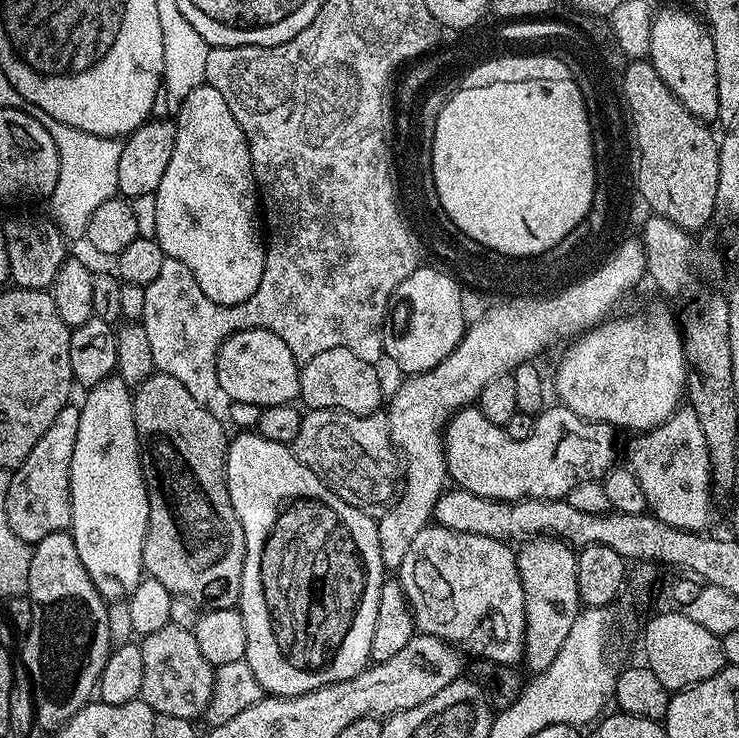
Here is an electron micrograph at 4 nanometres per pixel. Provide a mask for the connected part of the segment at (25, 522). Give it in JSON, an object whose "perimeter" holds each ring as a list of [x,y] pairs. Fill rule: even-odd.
{"perimeter":[[[69,402],[62,410],[58,410],[58,418],[50,422],[46,434],[38,438],[34,450],[12,472],[10,490],[6,494],[6,518],[10,522],[10,530],[18,534],[30,546],[35,546],[46,534],[63,532],[72,523],[72,495],[70,494],[70,462],[74,458],[74,442],[78,442],[79,407]]]}

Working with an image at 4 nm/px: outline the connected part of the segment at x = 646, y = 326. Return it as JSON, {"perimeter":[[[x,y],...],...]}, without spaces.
{"perimeter":[[[652,308],[649,312],[644,312],[641,316],[624,316],[621,320],[610,318],[604,323],[589,329],[587,332],[575,337],[568,348],[568,353],[560,360],[560,365],[556,368],[556,392],[560,395],[559,403],[565,408],[574,410],[577,418],[590,420],[598,424],[606,424],[613,429],[629,428],[629,433],[639,434],[649,432],[652,428],[665,424],[671,416],[676,413],[676,409],[681,407],[682,401],[686,396],[686,385],[688,382],[688,363],[684,357],[684,337],[678,327],[678,320],[664,308]]]}

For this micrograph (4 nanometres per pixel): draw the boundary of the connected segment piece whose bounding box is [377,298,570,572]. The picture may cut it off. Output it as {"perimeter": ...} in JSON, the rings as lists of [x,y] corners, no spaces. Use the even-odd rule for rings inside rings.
{"perimeter":[[[508,298],[496,302],[493,308],[488,308],[476,321],[469,323],[464,339],[458,342],[456,349],[445,360],[429,372],[415,373],[407,377],[393,394],[389,408],[386,408],[388,425],[392,444],[401,454],[404,465],[404,479],[401,492],[386,514],[377,519],[379,530],[379,548],[384,567],[387,571],[397,571],[406,556],[415,535],[429,525],[435,513],[438,498],[445,491],[448,482],[445,466],[444,429],[452,415],[461,408],[475,405],[479,401],[482,390],[493,378],[511,373],[520,364],[527,364],[537,359],[539,352],[544,352],[552,343],[561,339],[560,330],[566,318],[570,316],[548,316],[548,304],[543,304],[539,298]],[[506,324],[510,328],[512,340],[506,340]]]}

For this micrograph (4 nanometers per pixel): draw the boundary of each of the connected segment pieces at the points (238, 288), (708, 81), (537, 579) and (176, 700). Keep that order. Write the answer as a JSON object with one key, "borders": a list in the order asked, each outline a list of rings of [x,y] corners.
{"borders":[[[[206,82],[199,84],[197,88],[187,89],[185,96],[188,97],[181,102],[180,113],[174,116],[176,125],[174,155],[170,157],[170,166],[166,166],[166,174],[162,174],[162,182],[158,182],[158,190],[155,193],[157,198],[157,232],[155,239],[160,243],[160,248],[164,251],[167,259],[182,262],[182,266],[186,266],[186,270],[190,270],[190,274],[194,274],[194,278],[207,298],[213,299],[217,304],[246,303],[254,294],[254,290],[258,290],[258,282],[262,282],[264,250],[266,247],[265,241],[262,239],[262,228],[258,223],[258,189],[256,179],[252,173],[250,146],[246,142],[246,134],[242,130],[242,126],[238,126],[238,118],[234,118],[230,106],[226,106],[226,98],[222,98],[221,92],[214,90],[214,86],[210,86]]],[[[657,7],[650,26],[647,59],[651,60],[654,70],[658,70],[658,78],[670,86],[690,114],[712,122],[720,114],[720,68],[714,62],[712,33],[707,23],[697,13],[696,16],[684,8]]],[[[538,536],[535,540],[530,540],[519,545],[516,552],[516,565],[518,574],[522,578],[522,590],[524,591],[524,601],[526,602],[526,626],[524,627],[524,658],[523,667],[529,668],[532,674],[537,674],[547,669],[554,658],[558,657],[558,652],[565,645],[566,638],[569,637],[570,626],[581,612],[582,605],[578,594],[578,562],[576,561],[577,549],[567,545],[562,540],[557,540],[550,536]]],[[[171,623],[162,626],[162,630],[143,637],[139,641],[139,645],[142,650],[142,690],[140,691],[140,699],[145,700],[153,712],[157,714],[174,714],[174,718],[186,718],[190,721],[195,721],[196,716],[198,718],[203,717],[208,708],[208,703],[211,702],[216,673],[214,665],[206,662],[206,658],[202,658],[202,650],[198,647],[195,631]]]]}

